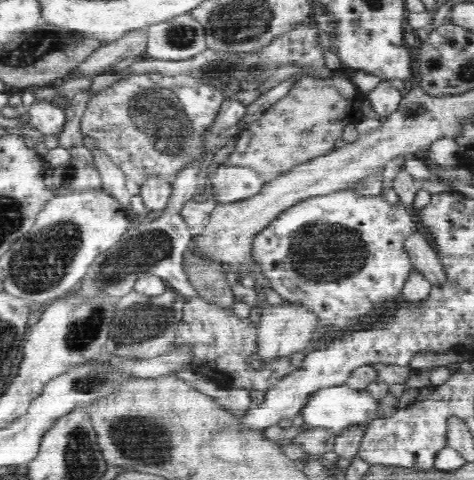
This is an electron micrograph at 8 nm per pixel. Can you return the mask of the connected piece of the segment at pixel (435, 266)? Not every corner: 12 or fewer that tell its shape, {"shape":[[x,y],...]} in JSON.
{"shape":[[419,232],[405,241],[414,268],[435,287],[447,283],[438,252]]}

